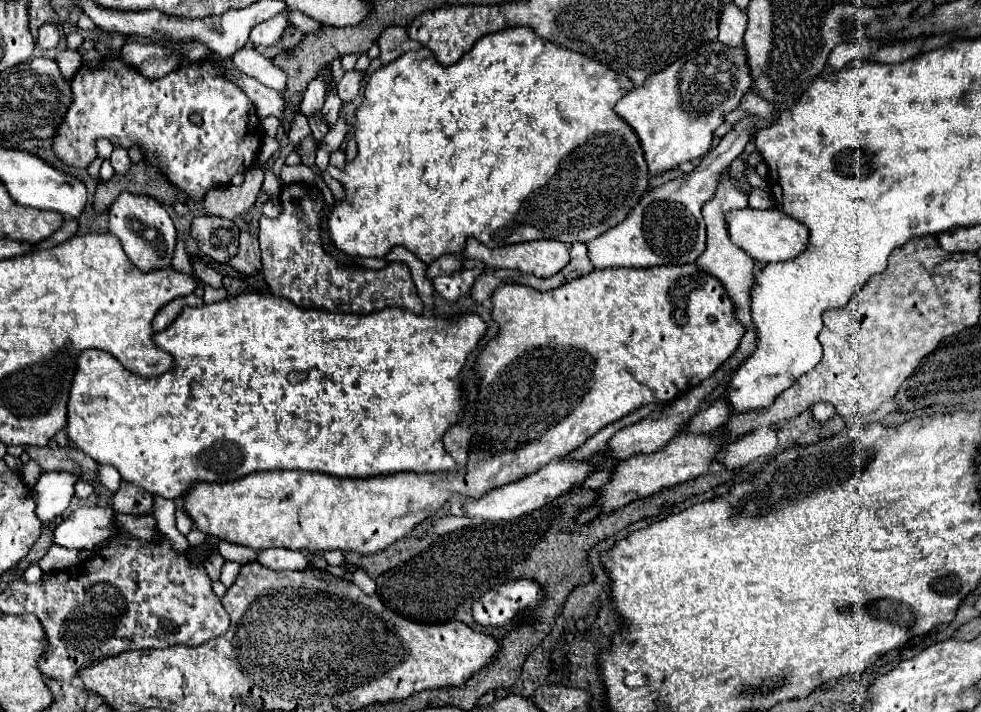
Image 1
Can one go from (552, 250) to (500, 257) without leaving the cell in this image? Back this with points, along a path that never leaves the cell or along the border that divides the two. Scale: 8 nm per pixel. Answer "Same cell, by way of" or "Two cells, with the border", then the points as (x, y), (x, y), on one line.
Same cell, by way of (532, 259)

